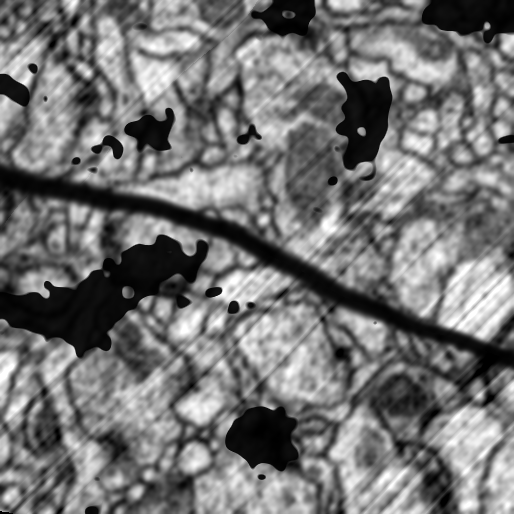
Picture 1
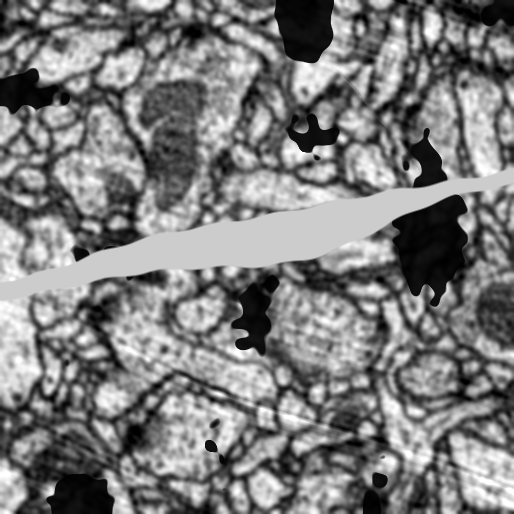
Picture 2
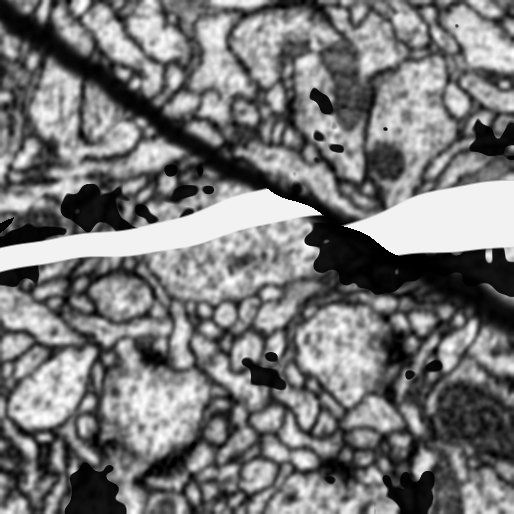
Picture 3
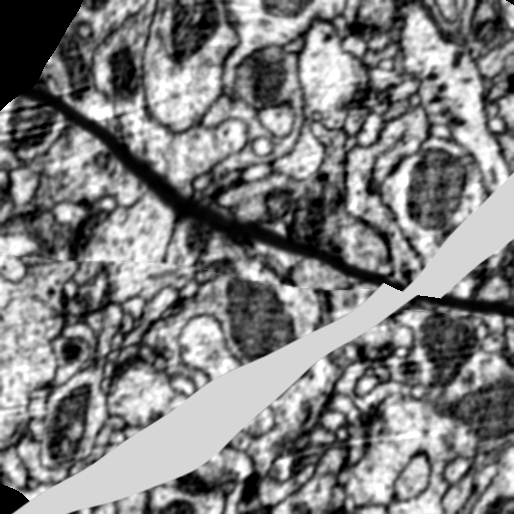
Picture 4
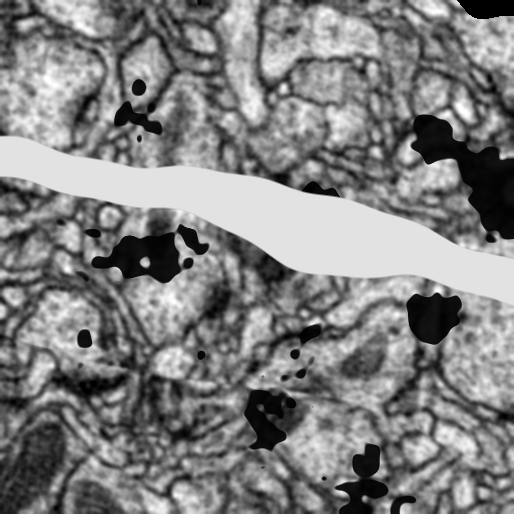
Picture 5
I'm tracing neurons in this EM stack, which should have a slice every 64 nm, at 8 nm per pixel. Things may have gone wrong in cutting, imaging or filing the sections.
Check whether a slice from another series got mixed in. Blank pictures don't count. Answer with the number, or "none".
4

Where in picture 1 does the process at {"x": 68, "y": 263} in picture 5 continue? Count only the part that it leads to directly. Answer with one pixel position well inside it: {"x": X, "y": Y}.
{"x": 218, "y": 319}

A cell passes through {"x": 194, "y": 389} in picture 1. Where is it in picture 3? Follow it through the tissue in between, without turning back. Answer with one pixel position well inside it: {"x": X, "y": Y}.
{"x": 270, "y": 420}

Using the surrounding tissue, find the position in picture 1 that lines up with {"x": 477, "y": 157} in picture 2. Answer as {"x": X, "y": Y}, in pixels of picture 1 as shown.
{"x": 11, "y": 120}

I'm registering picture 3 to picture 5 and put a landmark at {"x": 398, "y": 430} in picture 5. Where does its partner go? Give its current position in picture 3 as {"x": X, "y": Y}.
{"x": 391, "y": 41}

